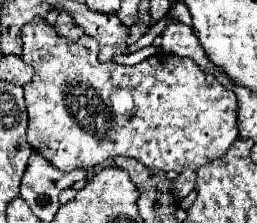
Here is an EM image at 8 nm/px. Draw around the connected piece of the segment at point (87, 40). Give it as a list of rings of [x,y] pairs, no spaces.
[[[41,17],[23,25],[21,39],[21,59],[35,71],[33,81],[23,87],[29,115],[27,141],[61,171],[87,169],[103,163],[105,159],[125,155],[141,161],[149,169],[181,173],[187,167],[197,169],[207,161],[225,155],[239,137],[235,93],[219,83],[215,75],[207,71],[203,73],[193,59],[157,53],[133,67],[117,65],[113,61],[99,63],[97,41],[89,35],[83,35],[77,41],[59,37],[55,27]]]

